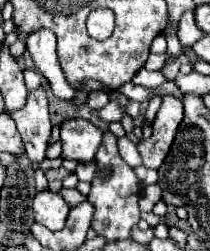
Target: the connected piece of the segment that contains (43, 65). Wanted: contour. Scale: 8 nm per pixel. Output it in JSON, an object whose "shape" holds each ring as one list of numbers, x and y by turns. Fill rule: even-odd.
{"shape":[[41,28,39,32,33,32,27,36,27,50,37,66,37,70,49,80,51,90,57,98,71,100,77,96,77,90,65,80,65,74,59,66,57,52,55,52,55,36,53,32]]}

